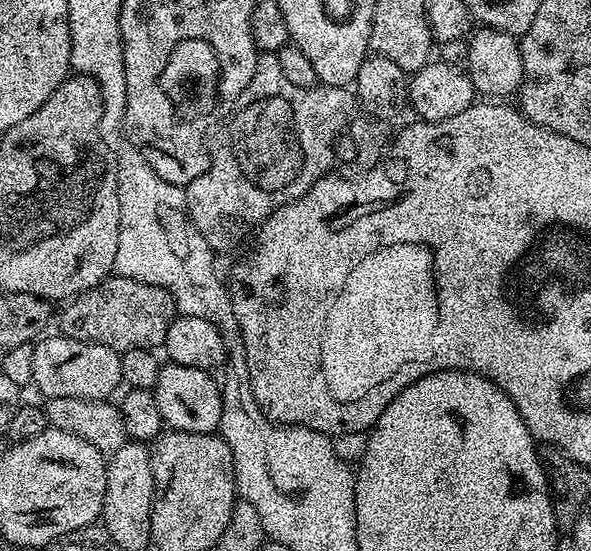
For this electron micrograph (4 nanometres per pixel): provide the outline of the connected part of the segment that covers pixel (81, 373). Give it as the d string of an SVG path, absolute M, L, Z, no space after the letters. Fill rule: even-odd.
M58 333L49 335L40 338L34 344L35 352L33 353L31 383L43 394L43 397L47 399L53 397L107 399L115 390L116 392L120 390L123 383L120 352L89 341L73 341Z

